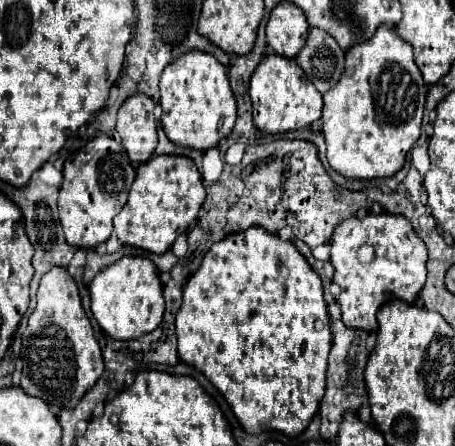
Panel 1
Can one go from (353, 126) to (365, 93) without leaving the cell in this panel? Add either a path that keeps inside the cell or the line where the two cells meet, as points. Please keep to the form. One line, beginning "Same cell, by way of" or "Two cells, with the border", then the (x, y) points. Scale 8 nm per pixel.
Same cell, by way of (358, 109)

